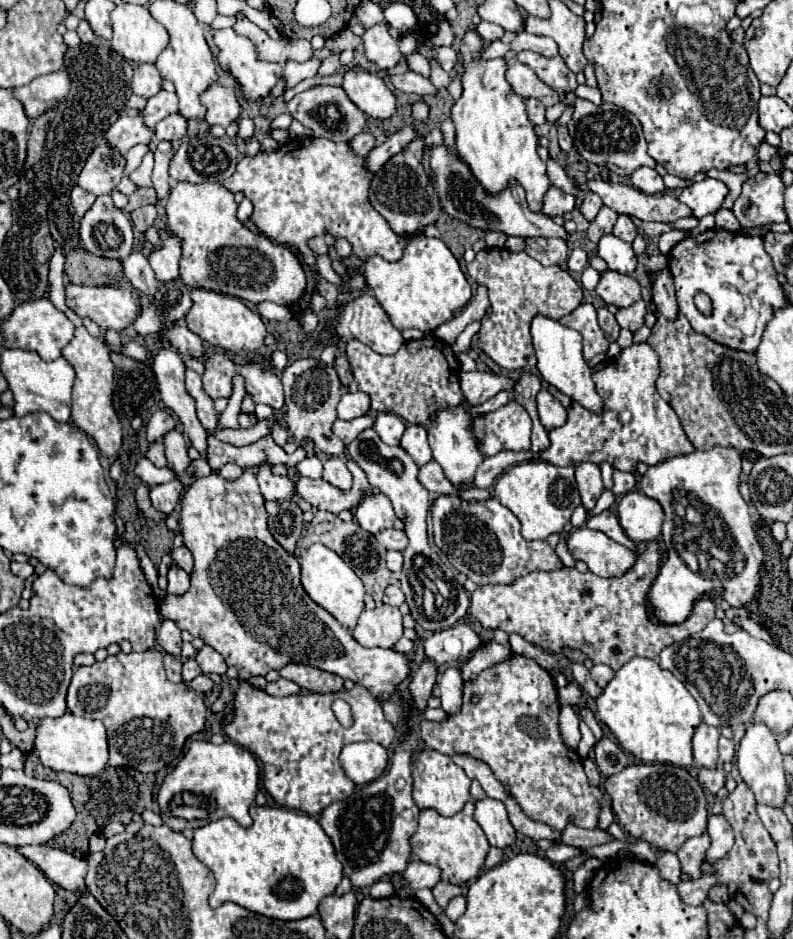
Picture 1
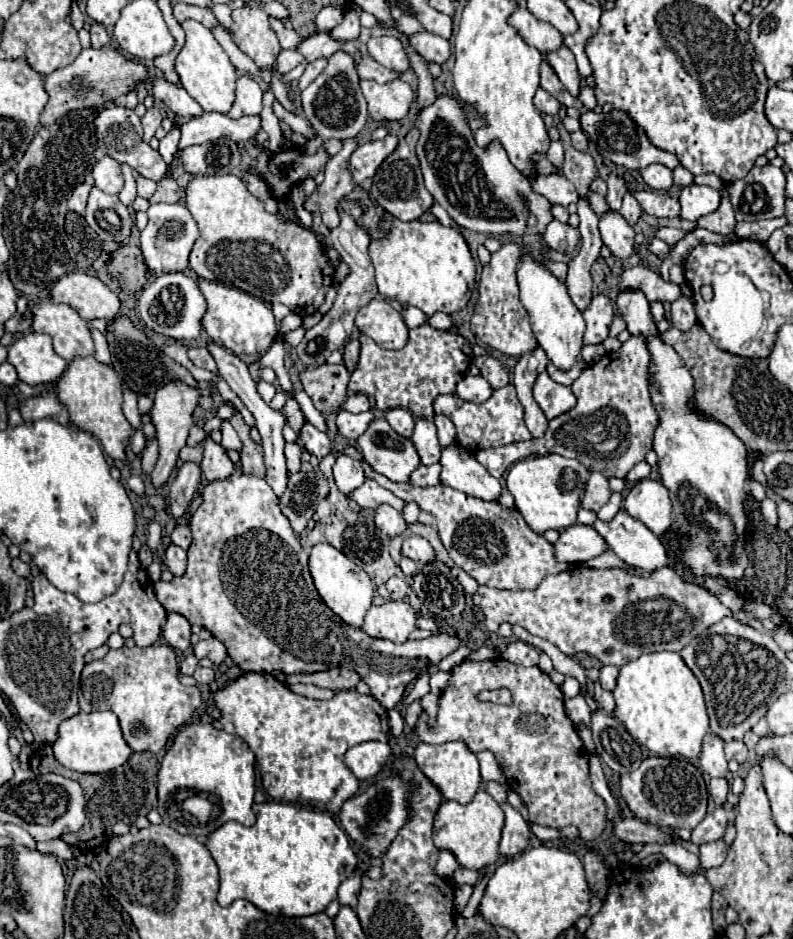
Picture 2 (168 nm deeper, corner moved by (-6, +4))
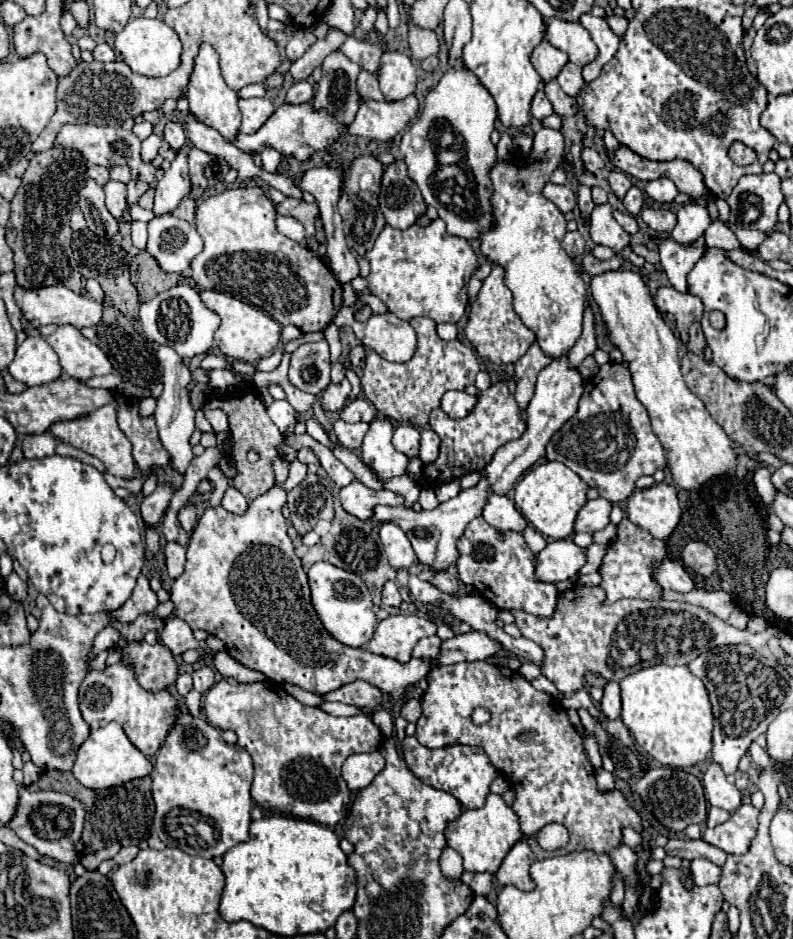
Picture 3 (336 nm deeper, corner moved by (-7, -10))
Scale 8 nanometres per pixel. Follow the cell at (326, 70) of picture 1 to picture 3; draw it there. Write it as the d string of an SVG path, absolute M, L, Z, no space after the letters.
M308 80L302 82L294 82L290 86L290 90L286 92L286 100L288 104L302 104L302 102L310 102L314 96L314 86Z

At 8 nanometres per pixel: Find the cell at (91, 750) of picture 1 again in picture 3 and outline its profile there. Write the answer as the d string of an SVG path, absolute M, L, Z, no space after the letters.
M110 722L108 726L90 732L88 740L86 740L86 742L80 746L80 750L78 750L78 758L76 758L76 764L74 764L72 774L74 774L76 780L78 780L80 784L84 784L86 788L106 790L106 788L120 786L120 784L124 784L124 782L136 780L136 778L150 776L152 770L154 770L154 766L152 766L150 758L146 758L146 756L128 740L128 736L124 734L122 726L118 726L116 722Z

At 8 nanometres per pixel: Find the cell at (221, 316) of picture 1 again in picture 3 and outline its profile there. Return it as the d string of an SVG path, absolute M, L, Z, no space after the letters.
M202 290L200 296L202 296L202 302L222 318L222 324L214 334L214 344L222 350L226 358L256 364L264 356L272 354L276 344L280 342L280 324L272 320L264 310L246 304L234 298L232 294L218 292L218 290Z

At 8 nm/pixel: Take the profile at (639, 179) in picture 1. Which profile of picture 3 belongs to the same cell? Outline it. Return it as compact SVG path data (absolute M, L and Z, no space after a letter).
M658 178L658 180L650 180L646 184L646 192L650 198L654 198L656 202L660 204L670 204L676 194L678 194L678 188L674 186L674 182L670 178Z

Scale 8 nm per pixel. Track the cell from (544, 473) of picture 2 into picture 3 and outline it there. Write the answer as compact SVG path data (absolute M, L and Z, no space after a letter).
M542 462L536 464L530 472L524 474L524 478L514 488L514 500L518 510L524 514L524 518L546 538L550 540L562 540L570 538L574 532L574 520L578 510L586 504L586 492L588 484L572 472L562 462Z

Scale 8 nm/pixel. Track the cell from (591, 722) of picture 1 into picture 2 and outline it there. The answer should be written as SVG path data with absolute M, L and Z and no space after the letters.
M513 626L513 634L515 634L519 640L523 640L523 642L527 642L527 644L531 644L531 646L543 650L543 652L553 660L553 666L555 666L557 672L561 672L561 674L565 674L565 676L573 676L573 678L577 678L579 684L581 684L581 692L585 692L585 700L587 700L589 708L591 708L593 712L597 712L597 702L595 702L595 700L591 698L591 694L587 692L585 670L581 668L579 662L575 662L573 658L565 656L565 654L563 654L557 646L553 646L549 640L539 638L539 636L533 636L533 634L529 634L525 628L521 628L521 626Z

